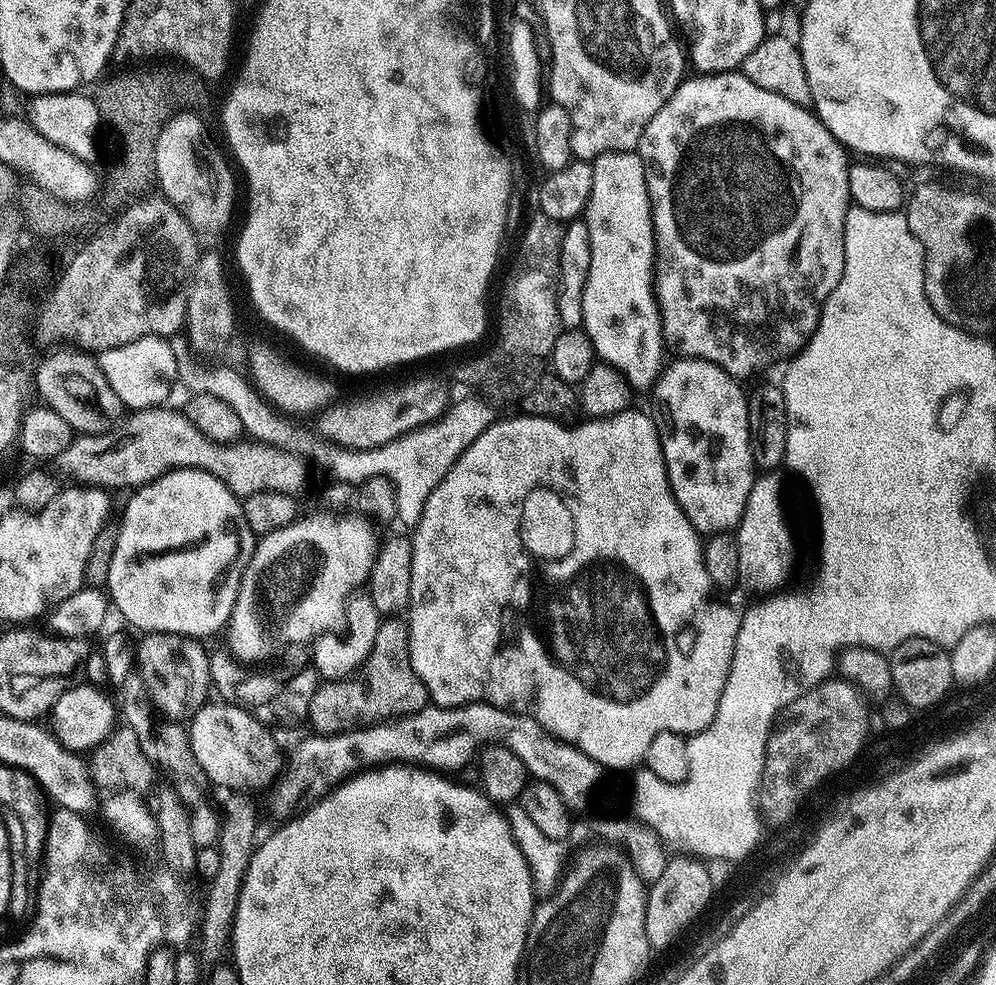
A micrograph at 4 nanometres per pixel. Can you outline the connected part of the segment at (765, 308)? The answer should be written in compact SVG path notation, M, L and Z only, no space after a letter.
M743 71L696 74L693 77L693 80L681 80L662 110L658 110L654 118L650 118L638 149L638 155L644 161L648 197L652 200L652 221L656 230L658 273L654 278L654 287L660 301L665 345L671 351L673 348L681 357L714 362L732 376L745 378L744 376L774 363L775 360L783 361L799 353L816 329L816 323L820 321L820 312L826 298L842 278L844 227L850 207L849 153L834 138L834 134L830 134L830 130L815 111L803 104L790 102L790 98L782 98L782 94L774 94L770 90L762 90L762 86L754 86L754 82L750 82Z

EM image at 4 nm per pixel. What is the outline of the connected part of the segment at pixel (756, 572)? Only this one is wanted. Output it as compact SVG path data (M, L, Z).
M770 470L760 475L751 487L750 497L747 498L746 510L743 512L743 518L740 520L740 525L736 529L736 535L739 542L739 572L738 584L746 590L754 590L756 594L766 594L776 589L779 589L786 576L790 572L792 562L794 560L794 540L792 532L786 520L784 512L784 504L782 502L782 478L781 473Z

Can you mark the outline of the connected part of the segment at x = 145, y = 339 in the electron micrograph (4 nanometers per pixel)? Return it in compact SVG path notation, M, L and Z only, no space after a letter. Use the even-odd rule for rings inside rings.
M143 336L126 346L114 346L99 353L98 361L106 381L128 410L161 407L178 380L174 353L163 336Z

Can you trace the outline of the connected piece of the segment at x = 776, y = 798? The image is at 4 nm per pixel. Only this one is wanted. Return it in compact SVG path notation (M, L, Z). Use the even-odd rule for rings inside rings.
M829 678L817 688L807 689L803 696L786 709L788 724L781 723L769 736L764 755L764 779L760 798L764 806L763 815L769 821L772 819L776 824L787 825L792 820L790 818L795 814L796 807L808 794L810 796L815 793L816 789L825 783L827 776L835 777L843 773L856 760L854 758L859 754L860 747L868 740L868 708L864 705L864 700L866 701L865 693L855 684L849 684L843 678Z

